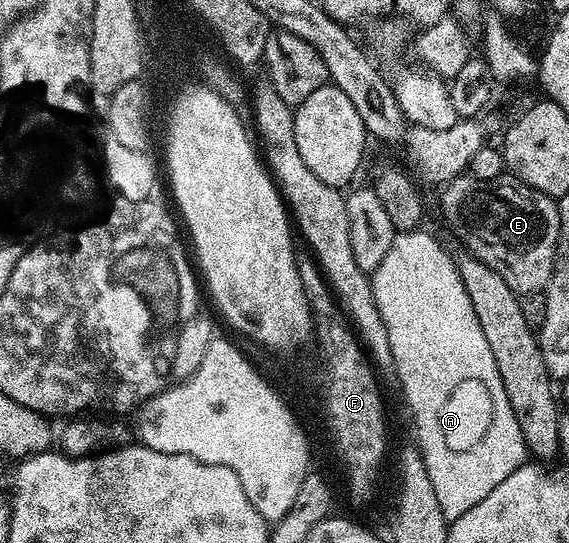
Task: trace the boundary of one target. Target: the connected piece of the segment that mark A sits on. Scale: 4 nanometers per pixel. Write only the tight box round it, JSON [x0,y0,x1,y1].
[371,230,529,522]

